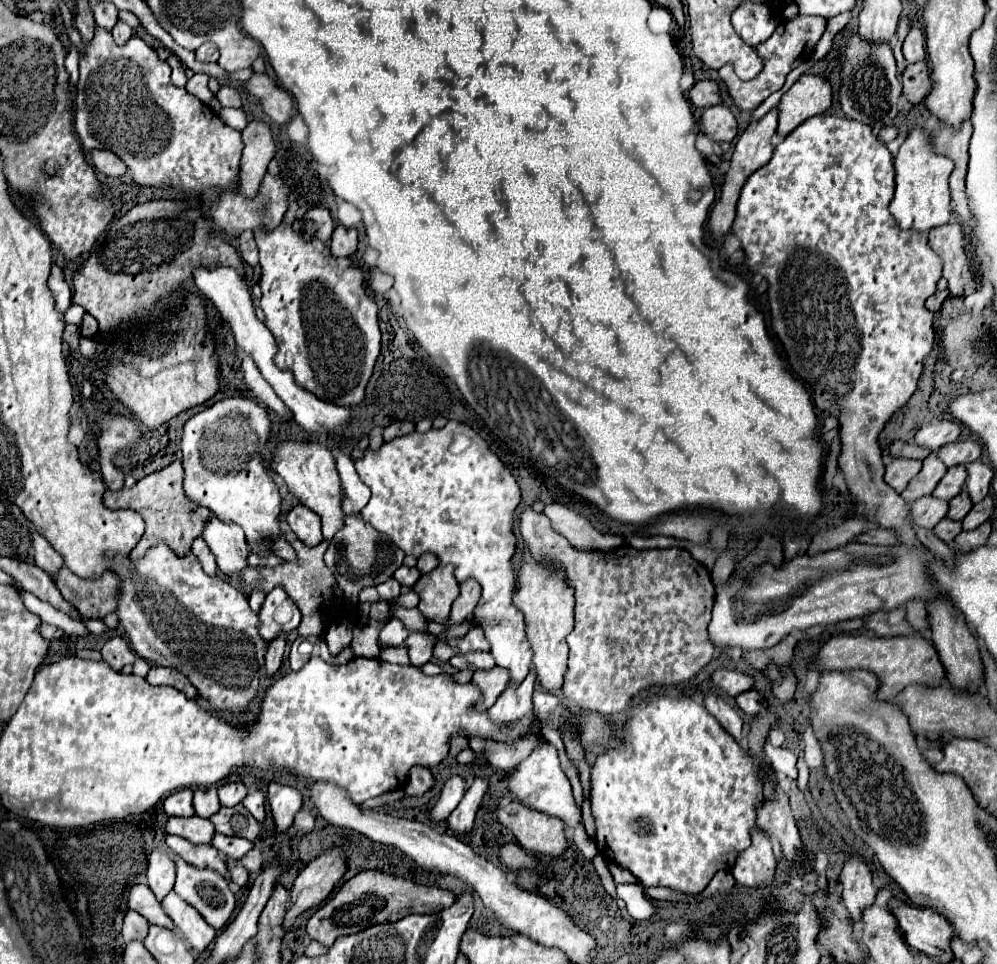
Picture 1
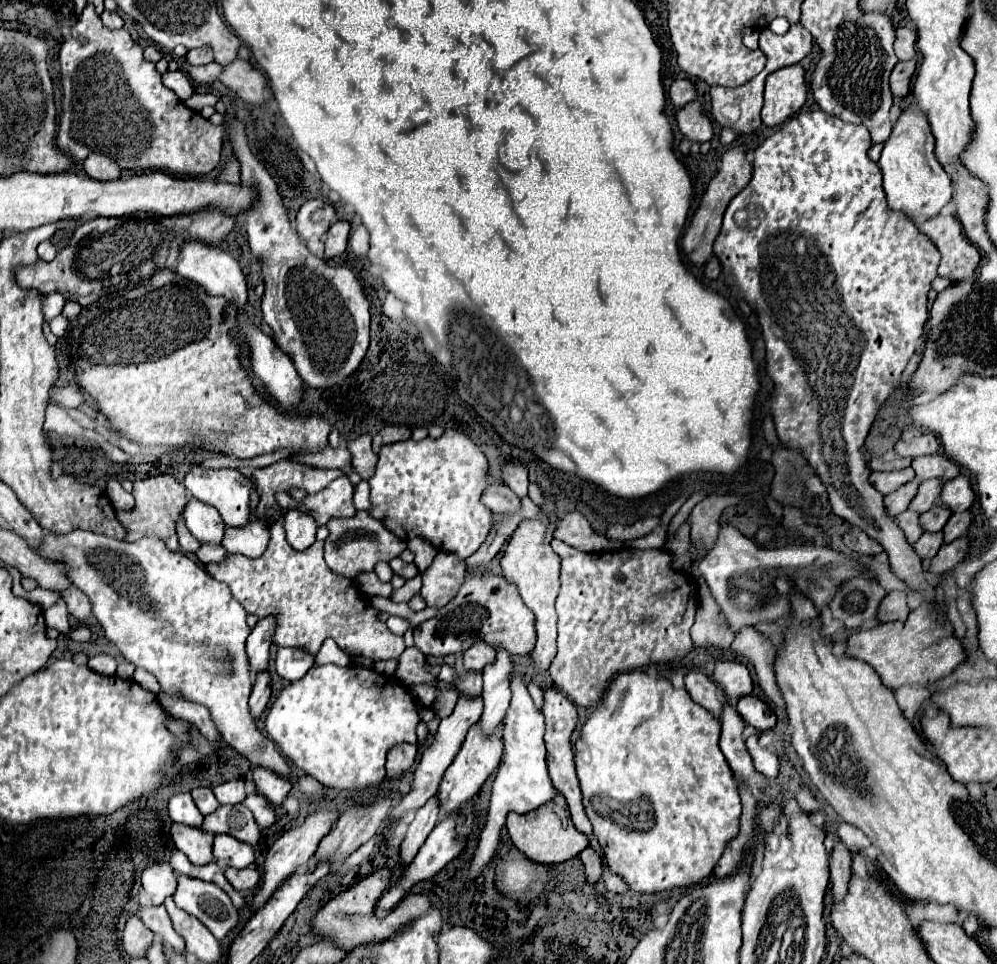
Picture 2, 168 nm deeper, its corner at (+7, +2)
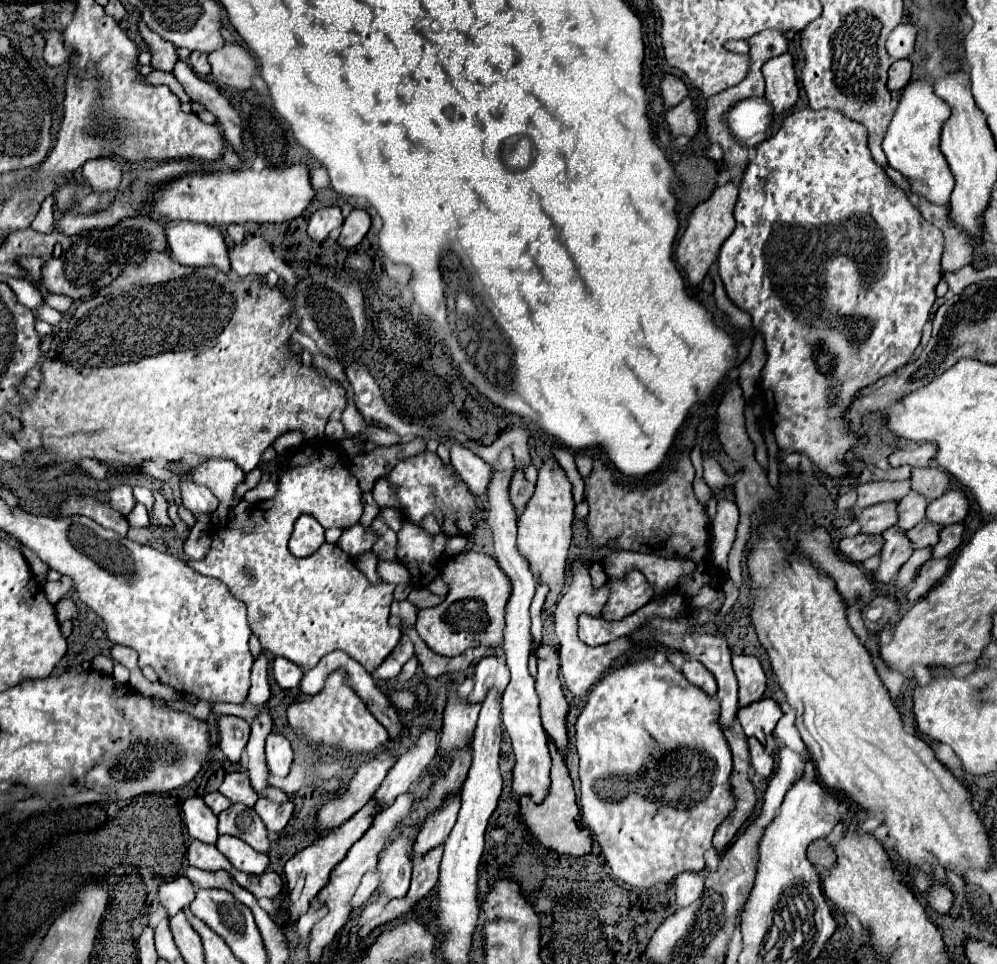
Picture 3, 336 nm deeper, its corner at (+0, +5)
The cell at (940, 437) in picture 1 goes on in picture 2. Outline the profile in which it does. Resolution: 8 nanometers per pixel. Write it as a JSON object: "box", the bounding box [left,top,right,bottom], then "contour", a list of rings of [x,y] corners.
{"box":[895,433,939,457],"contour":[[[923,433],[919,437],[915,437],[911,443],[905,441],[897,441],[895,445],[895,453],[899,457],[921,457],[921,455],[933,455],[939,451],[939,441],[933,433]]]}

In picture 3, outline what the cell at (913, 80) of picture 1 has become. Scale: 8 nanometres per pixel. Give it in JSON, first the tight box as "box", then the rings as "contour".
{"box":[888,60,912,92],"contour":[[[896,60],[888,72],[888,90],[892,90],[892,92],[902,90],[910,82],[910,78],[912,78],[910,60]]]}

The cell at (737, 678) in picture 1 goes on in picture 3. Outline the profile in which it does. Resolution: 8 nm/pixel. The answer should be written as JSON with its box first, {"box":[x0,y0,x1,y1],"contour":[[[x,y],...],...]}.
{"box":[732,656,766,706],"contour":[[[732,656],[732,666],[738,678],[738,698],[740,706],[746,706],[750,702],[756,702],[762,698],[766,690],[766,676],[764,670],[754,656]]]}

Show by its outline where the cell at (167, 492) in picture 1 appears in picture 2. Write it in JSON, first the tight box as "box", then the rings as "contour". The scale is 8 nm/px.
{"box":[117,475,187,551],"contour":[[[159,475],[159,477],[145,479],[145,481],[137,481],[133,487],[133,497],[135,497],[135,509],[133,511],[117,511],[117,519],[121,521],[121,525],[127,531],[125,539],[137,541],[141,537],[155,535],[161,541],[165,541],[165,545],[171,551],[177,551],[179,543],[177,543],[177,533],[175,533],[175,519],[179,517],[181,509],[187,503],[185,487],[181,483],[177,483],[171,475]]]}

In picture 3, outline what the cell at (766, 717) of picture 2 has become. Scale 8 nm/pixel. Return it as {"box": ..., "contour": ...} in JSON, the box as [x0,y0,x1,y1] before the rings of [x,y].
{"box":[736,698,782,744],"contour":[[[764,698],[740,708],[736,718],[746,736],[756,736],[762,744],[766,744],[766,736],[772,734],[774,726],[782,718],[782,710],[774,700]]]}

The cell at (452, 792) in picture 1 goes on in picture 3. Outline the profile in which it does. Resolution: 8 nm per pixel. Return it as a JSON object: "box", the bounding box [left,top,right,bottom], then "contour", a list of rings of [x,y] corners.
{"box":[380,826,416,898],"contour":[[[406,826],[400,836],[396,836],[388,844],[388,850],[380,854],[380,894],[386,894],[388,898],[402,898],[408,892],[410,874],[414,866],[412,846],[416,842],[416,834],[416,826]]]}

